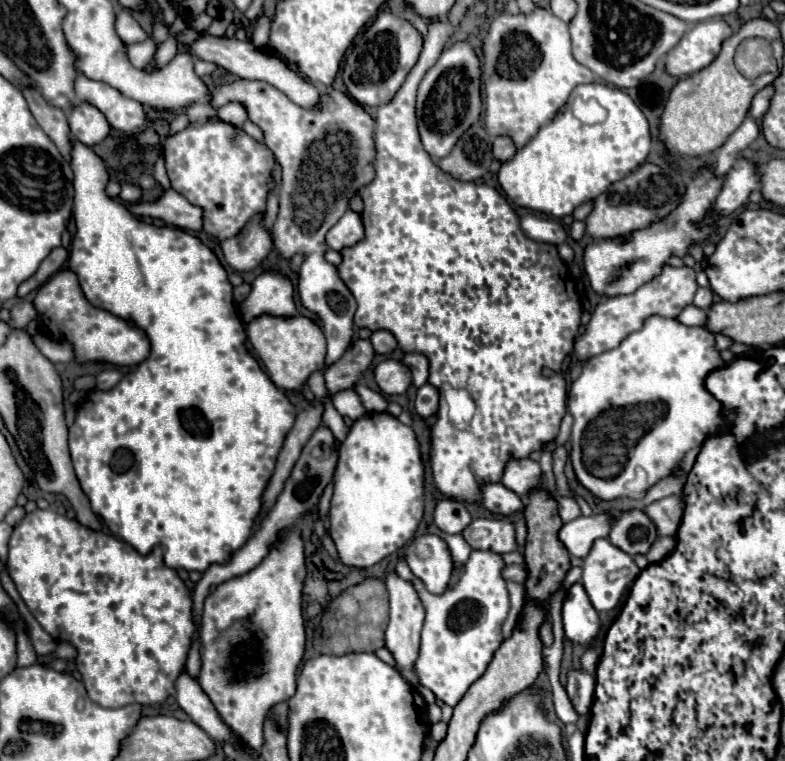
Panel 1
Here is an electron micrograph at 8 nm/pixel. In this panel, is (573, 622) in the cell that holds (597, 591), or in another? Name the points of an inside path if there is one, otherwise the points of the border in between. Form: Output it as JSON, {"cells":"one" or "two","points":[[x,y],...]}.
{"cells":"two","points":[[581,583],[582,586],[584,586],[586,594],[588,594],[588,598],[590,599],[592,606],[602,615]]}

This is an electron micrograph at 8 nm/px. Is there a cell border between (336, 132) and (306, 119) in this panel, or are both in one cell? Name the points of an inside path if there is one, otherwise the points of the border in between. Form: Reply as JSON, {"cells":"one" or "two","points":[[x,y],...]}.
{"cells":"one","points":[[316,114]]}

